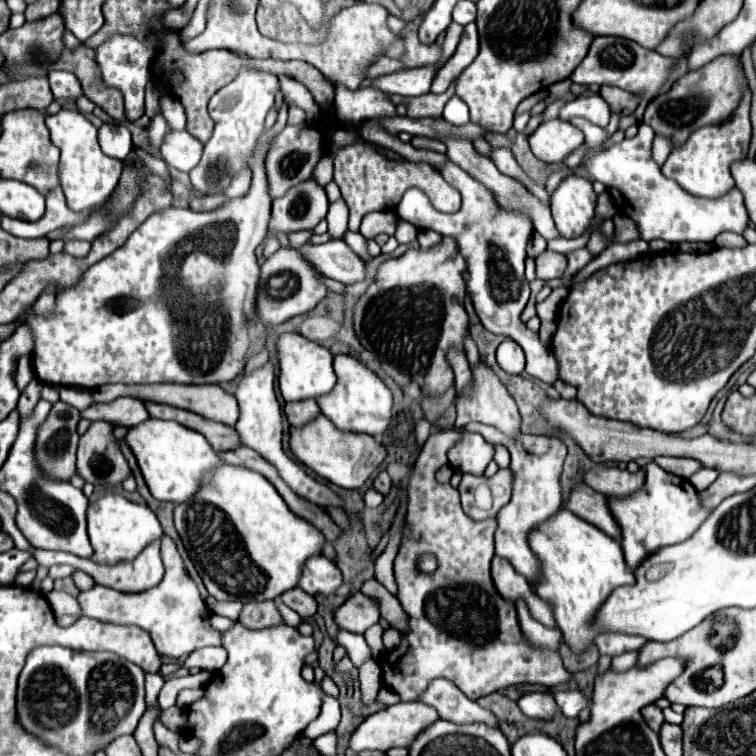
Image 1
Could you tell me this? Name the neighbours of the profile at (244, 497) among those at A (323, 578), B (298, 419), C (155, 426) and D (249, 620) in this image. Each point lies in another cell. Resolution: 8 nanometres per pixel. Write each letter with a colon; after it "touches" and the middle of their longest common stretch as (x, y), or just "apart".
A: touches (303, 566)
B: apart
C: touches (199, 485)
D: touches (258, 600)

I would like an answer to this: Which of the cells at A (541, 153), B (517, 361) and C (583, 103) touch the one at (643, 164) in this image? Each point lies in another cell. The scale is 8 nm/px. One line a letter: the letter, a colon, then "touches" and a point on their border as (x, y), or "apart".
A: touches (578, 128)
B: apart
C: touches (588, 120)

